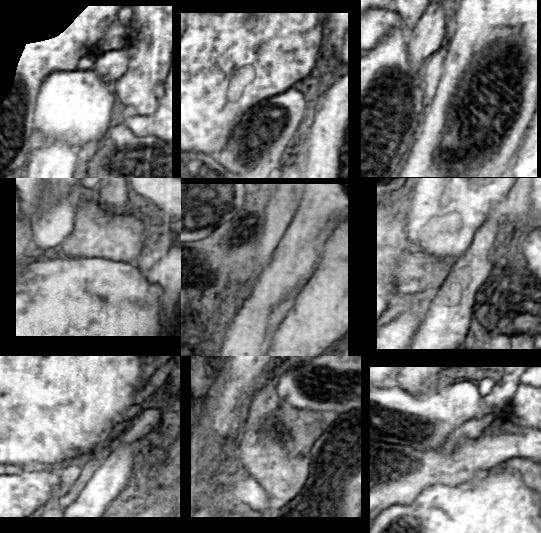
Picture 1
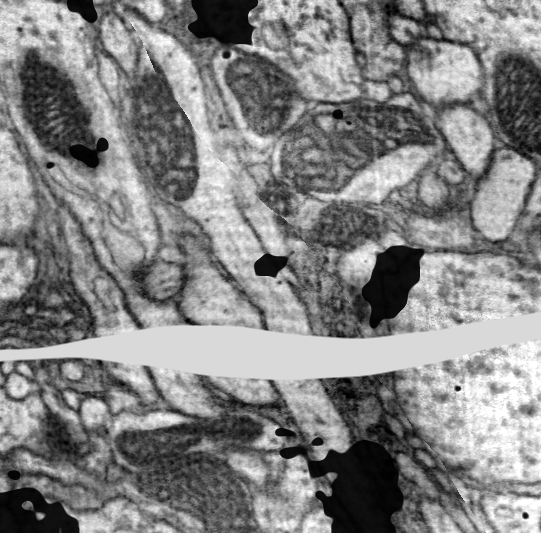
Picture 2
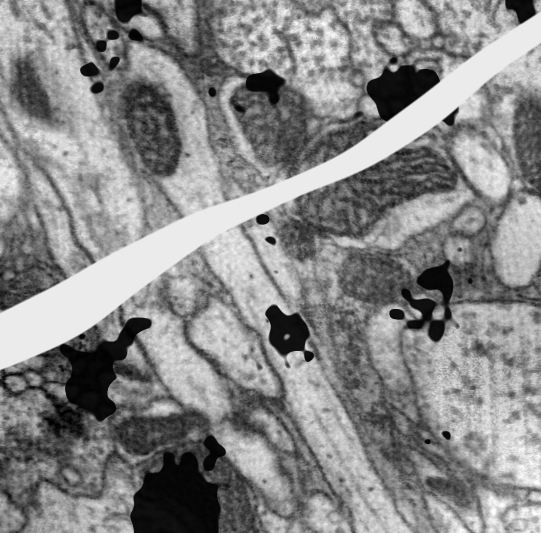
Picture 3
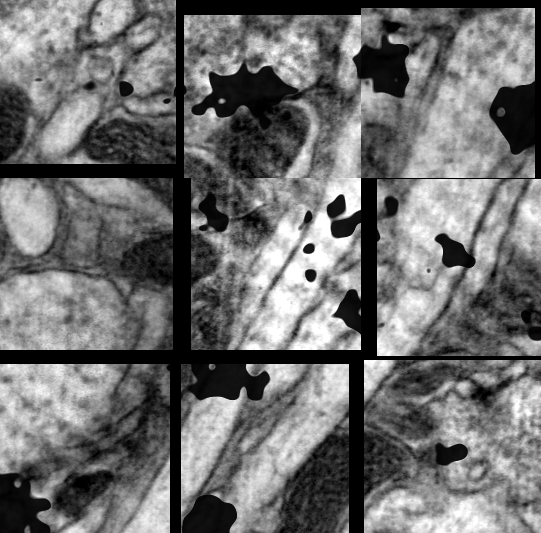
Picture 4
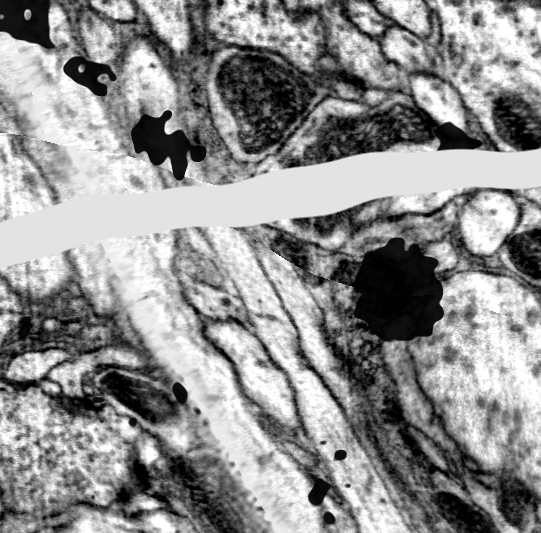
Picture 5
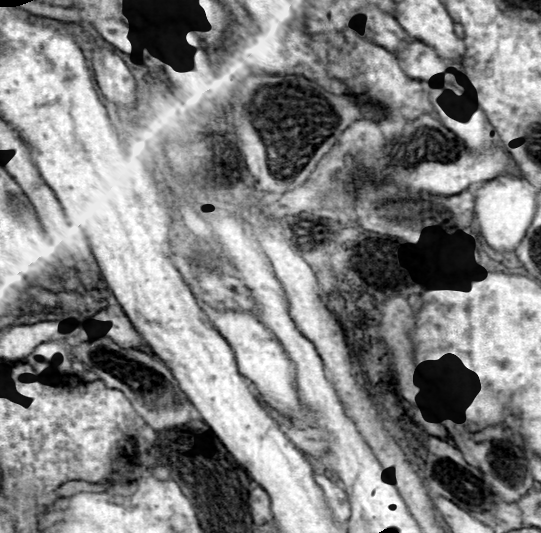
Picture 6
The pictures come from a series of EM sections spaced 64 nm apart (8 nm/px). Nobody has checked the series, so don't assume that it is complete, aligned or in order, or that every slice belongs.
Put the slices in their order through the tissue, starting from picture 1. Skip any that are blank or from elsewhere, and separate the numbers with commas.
1, 2, 3, 4, 5, 6

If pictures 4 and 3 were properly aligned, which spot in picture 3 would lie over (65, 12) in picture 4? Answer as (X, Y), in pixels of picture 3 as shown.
(463, 16)

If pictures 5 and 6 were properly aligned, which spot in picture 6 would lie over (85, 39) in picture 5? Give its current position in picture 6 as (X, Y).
(97, 69)

